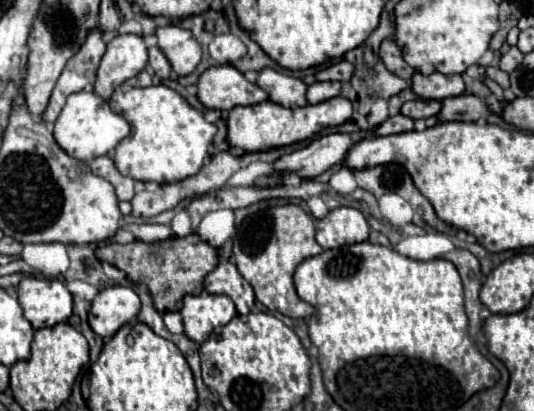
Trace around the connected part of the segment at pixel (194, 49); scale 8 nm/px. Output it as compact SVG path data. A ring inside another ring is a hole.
M167 25L157 27L157 45L177 75L189 75L201 61L201 47L191 31Z

